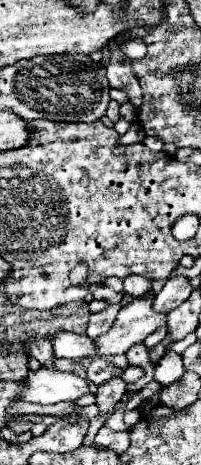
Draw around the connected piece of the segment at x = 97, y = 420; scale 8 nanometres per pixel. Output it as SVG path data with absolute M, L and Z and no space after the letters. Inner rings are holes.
M97 415L91 419L87 435L85 436L82 445L91 446L93 444L97 432L105 424L110 416L111 415Z

